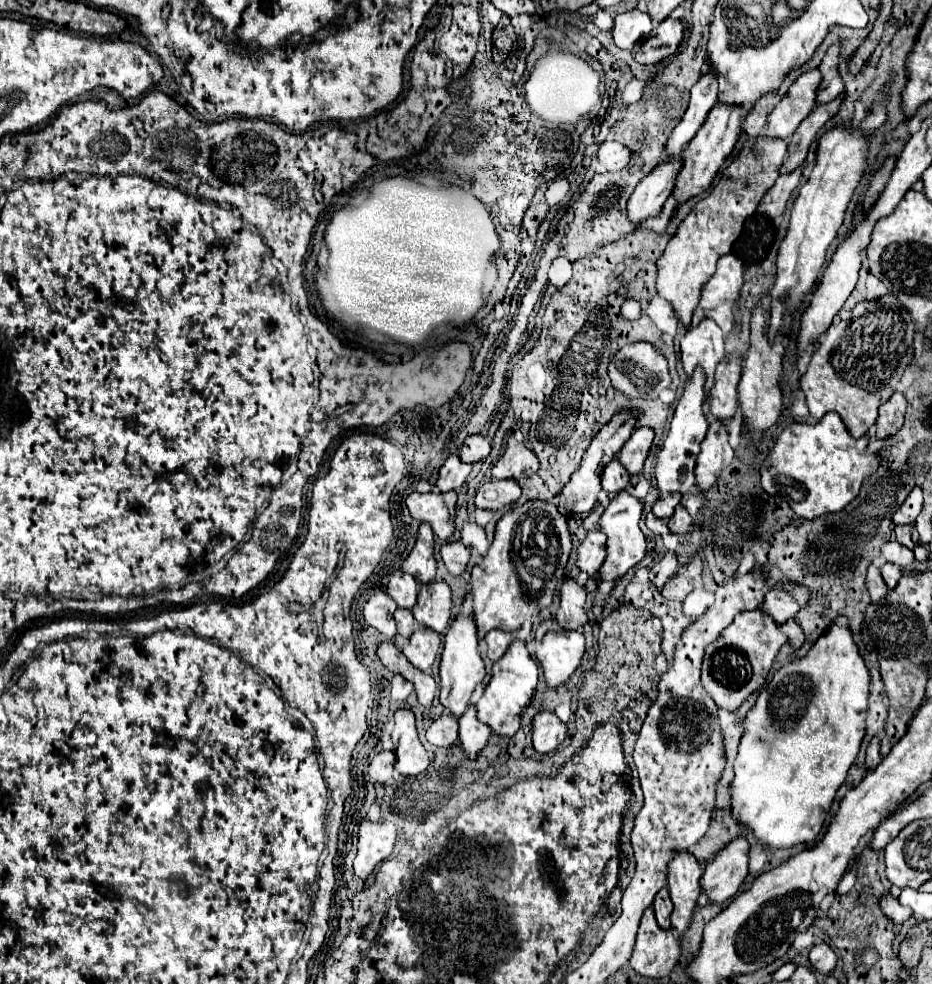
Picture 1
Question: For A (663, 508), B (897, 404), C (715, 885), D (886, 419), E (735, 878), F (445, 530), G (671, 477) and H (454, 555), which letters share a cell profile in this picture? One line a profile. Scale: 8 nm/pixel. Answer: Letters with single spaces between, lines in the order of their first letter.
A
B D
C E
F
G
H

